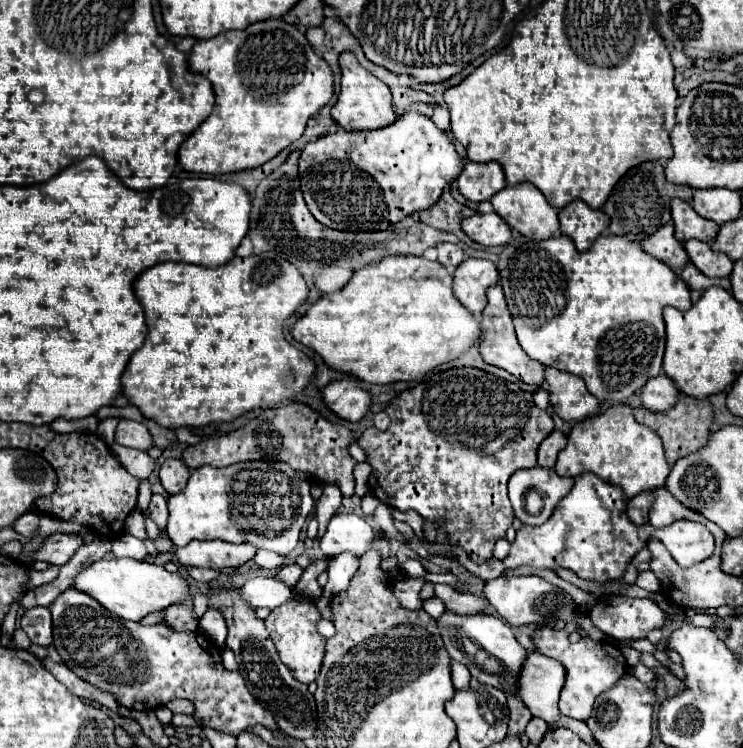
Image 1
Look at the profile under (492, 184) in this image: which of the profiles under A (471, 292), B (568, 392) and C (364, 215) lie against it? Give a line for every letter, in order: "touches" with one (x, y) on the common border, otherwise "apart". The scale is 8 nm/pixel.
A: apart
B: apart
C: touches (461, 172)

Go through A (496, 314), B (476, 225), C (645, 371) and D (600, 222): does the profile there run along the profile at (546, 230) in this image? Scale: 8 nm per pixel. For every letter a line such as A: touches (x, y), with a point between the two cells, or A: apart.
A: apart
B: touches (505, 221)
C: touches (545, 238)
D: touches (559, 221)

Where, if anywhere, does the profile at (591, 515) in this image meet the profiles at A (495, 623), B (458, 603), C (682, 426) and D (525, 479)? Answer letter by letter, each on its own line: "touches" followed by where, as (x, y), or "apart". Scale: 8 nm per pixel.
A: apart
B: apart
C: apart
D: touches (553, 508)

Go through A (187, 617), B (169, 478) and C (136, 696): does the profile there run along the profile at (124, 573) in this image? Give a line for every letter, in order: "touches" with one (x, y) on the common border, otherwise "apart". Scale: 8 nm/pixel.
A: touches (176, 602)
B: apart
C: touches (103, 606)

